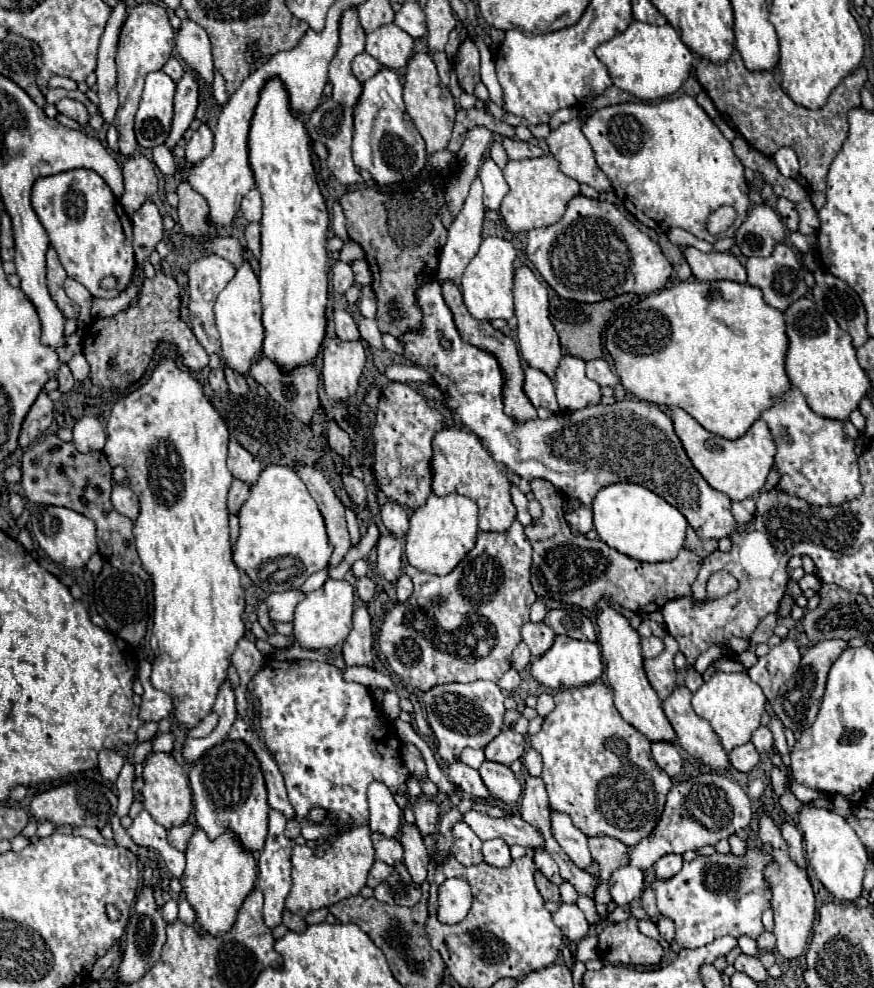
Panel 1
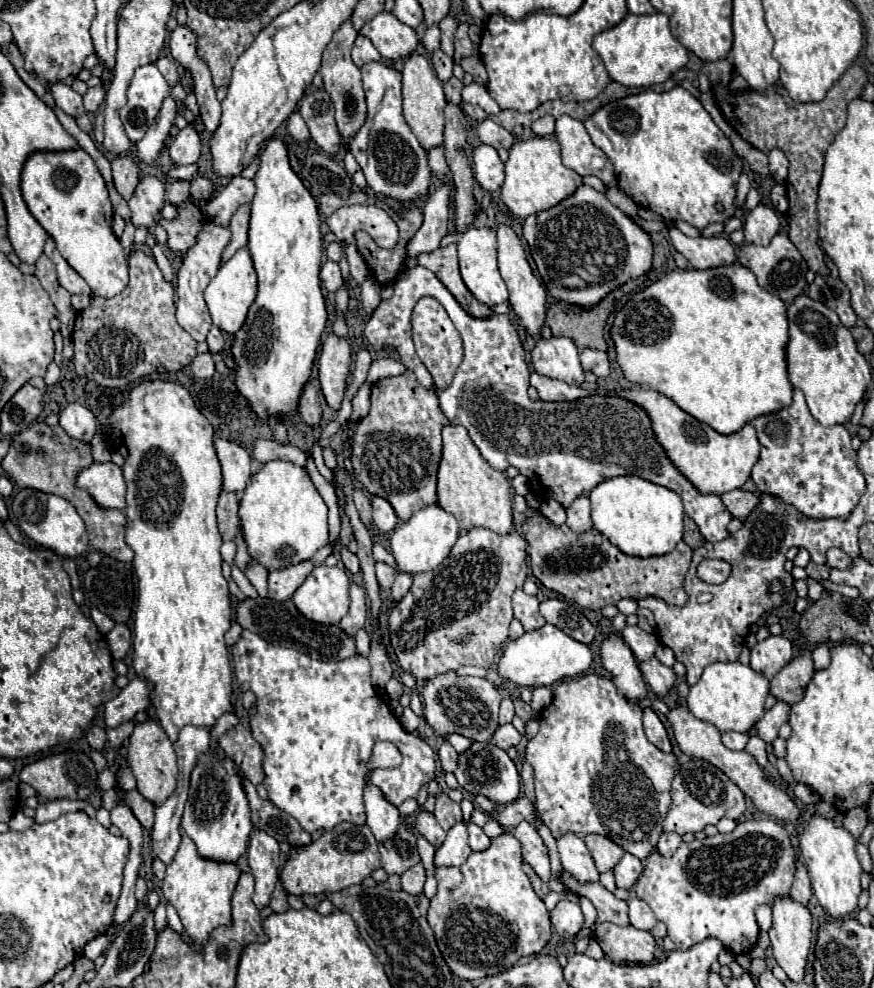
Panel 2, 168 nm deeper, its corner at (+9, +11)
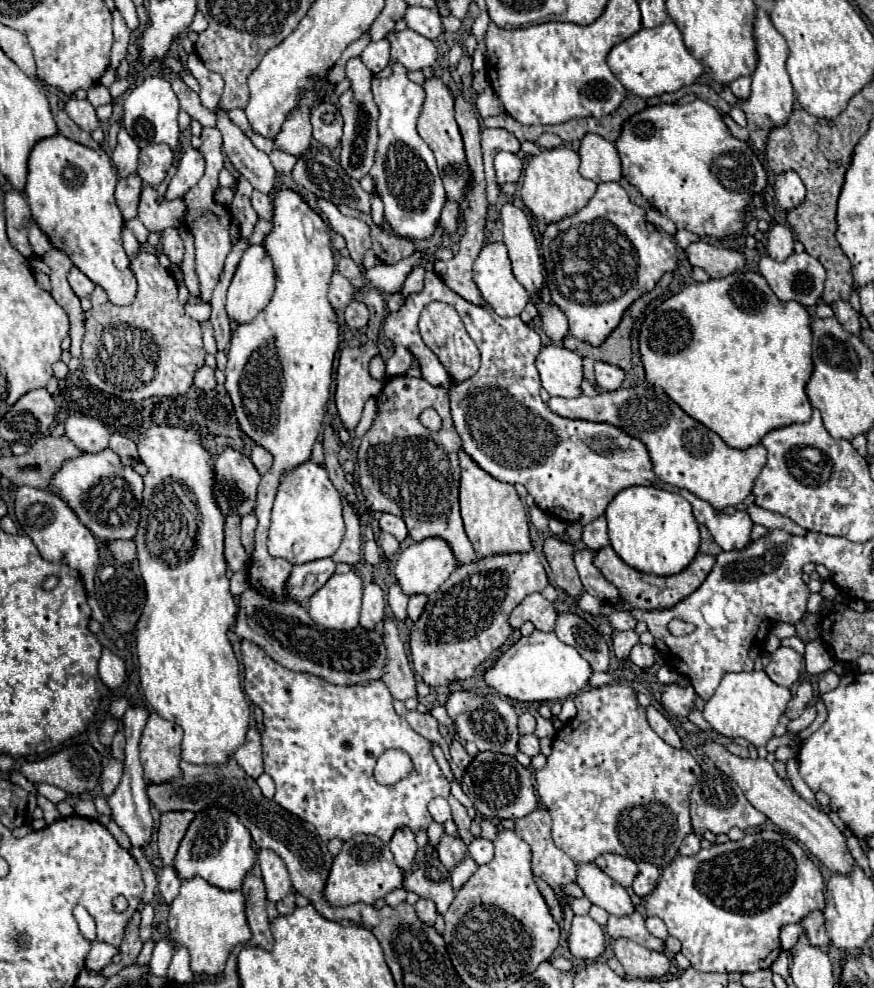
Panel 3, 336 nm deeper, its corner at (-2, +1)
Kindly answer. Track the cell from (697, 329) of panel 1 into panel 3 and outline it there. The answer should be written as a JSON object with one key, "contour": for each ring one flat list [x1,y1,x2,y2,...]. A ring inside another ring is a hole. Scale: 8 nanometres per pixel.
{"contour":[[734,272,734,274,730,274,726,278,720,278,720,280,708,280,708,282,702,282,702,284,690,284,690,286,682,288,678,294,664,300,660,306,656,306,646,316,646,320,642,322,640,332,638,332,638,342,640,342,640,360,644,364,646,382,650,382,654,386,660,386,688,416,696,418,706,428,716,432,730,448,740,448,740,450,750,448,750,446,758,444,770,430,780,428,780,426,788,426,788,424,794,424,794,422,808,422,808,418,812,416,812,406,810,406,810,400,804,392,804,386,806,386,806,382,812,374,810,314,798,302,780,302,776,298,776,294,770,290,770,286,768,286,768,282,764,280,762,274]]}

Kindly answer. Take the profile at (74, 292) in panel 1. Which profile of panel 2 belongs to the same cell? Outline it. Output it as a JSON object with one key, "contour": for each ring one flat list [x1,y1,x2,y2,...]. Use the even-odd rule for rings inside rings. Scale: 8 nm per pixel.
{"contour":[[48,238,45,242,43,253,55,264,57,268,57,276,59,276,59,284,71,292,71,294,91,294,91,288,87,286,87,282,67,264,67,260,57,252,56,245,52,238]]}

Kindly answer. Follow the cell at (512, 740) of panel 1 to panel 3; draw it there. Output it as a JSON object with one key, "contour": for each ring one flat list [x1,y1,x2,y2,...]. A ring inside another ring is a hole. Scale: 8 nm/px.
{"contour":[[528,734,528,736,520,736,518,740,518,750,524,752,526,756,536,756,540,752,540,744,538,744,538,738,534,734]]}

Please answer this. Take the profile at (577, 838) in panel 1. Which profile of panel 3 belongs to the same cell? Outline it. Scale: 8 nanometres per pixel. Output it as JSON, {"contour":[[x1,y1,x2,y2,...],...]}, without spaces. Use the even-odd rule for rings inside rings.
{"contour":[[594,862,576,864,576,866,578,866,576,884,584,890,584,896,592,904,596,904,616,916,632,914,634,906,630,902,630,896,618,882,614,882,608,874,604,874]]}

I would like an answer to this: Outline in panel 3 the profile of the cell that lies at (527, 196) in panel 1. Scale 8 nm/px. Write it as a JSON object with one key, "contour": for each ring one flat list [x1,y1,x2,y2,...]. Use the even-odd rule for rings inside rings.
{"contour":[[564,146,542,150,540,154,530,156,524,168,524,182,520,188,520,196,538,222,548,224,572,216,580,212,594,196,596,184,578,174,578,164,580,164,580,156,572,148,564,148]]}

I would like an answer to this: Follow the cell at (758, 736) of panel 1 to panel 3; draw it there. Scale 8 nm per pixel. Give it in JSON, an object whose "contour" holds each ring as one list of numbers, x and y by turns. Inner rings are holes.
{"contour":[[808,706,798,718,794,718,794,720,788,722,786,732,788,732,788,734,798,734,798,732,802,732,802,730,806,730,806,728,812,724,814,718,816,718,816,708,814,708,814,706]]}

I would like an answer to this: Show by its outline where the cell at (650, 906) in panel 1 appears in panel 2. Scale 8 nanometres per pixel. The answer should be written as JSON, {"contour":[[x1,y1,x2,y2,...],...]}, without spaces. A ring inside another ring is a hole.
{"contour":[[639,898,629,900,629,920,639,930,653,930,657,924,657,918,653,910,649,908,649,904]]}

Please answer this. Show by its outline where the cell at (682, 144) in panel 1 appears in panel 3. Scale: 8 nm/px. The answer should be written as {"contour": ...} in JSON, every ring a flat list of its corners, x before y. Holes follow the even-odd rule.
{"contour":[[694,100,690,104,658,104,650,106,634,116,630,116,620,136,616,138,616,150,622,158,624,178,664,216,668,216,676,228,690,230,698,236,726,238,734,236,742,228,742,218,746,216,754,196,762,194,768,176,752,152,752,148,736,140,722,116,704,100]]}

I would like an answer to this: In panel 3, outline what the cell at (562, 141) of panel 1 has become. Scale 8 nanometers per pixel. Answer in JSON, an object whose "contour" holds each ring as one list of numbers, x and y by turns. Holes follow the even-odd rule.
{"contour":[[584,134,580,140,580,174,596,184,600,182,620,182,622,164,616,146,598,134]]}

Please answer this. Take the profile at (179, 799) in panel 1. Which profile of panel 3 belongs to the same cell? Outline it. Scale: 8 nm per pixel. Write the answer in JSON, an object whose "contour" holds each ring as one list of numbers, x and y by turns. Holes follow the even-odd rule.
{"contour":[[150,714,140,740,140,760,148,784,164,784,182,776,182,730,174,722]]}

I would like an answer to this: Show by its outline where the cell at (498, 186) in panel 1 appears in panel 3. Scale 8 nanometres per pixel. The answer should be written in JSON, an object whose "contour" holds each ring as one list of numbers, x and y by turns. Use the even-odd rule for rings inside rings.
{"contour":[[498,152,494,160,494,170,498,186,506,182,518,182,522,174,522,160,512,152]]}

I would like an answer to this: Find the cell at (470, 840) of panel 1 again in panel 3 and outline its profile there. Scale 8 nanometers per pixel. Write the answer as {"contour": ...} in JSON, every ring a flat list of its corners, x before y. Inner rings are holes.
{"contour":[[466,854,464,856,464,860,460,862,460,864,456,864,452,870,450,870,450,878,452,878,452,886,454,886,454,890,458,890,472,874,474,874,474,870,478,868,478,864]]}

